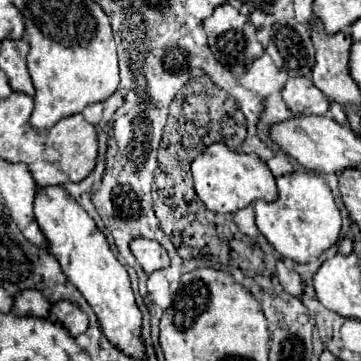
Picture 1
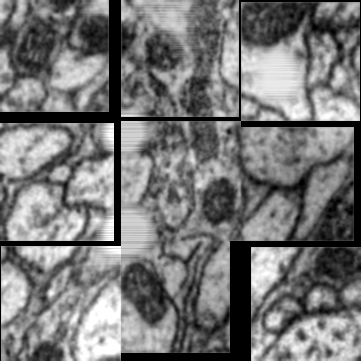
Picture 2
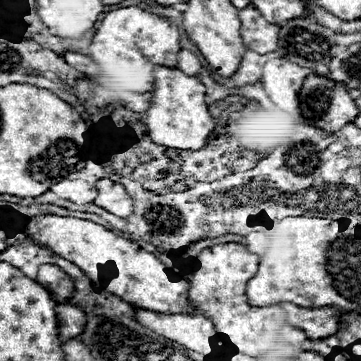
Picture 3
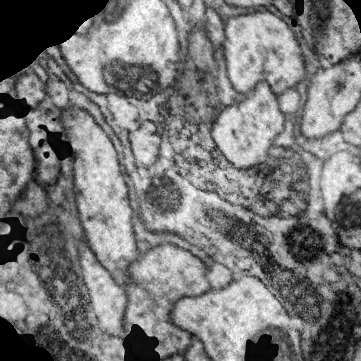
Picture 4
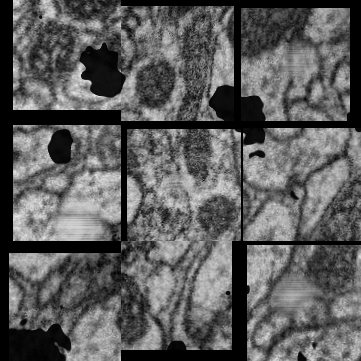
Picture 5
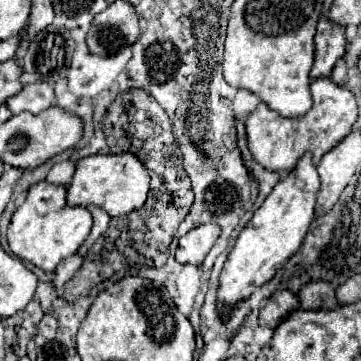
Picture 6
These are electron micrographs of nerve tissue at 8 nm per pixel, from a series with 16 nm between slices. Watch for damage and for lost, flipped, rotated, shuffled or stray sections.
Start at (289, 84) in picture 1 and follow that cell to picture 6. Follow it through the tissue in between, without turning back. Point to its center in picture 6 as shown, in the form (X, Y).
(37, 97)

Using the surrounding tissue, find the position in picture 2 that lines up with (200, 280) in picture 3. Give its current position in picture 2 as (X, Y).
(274, 174)

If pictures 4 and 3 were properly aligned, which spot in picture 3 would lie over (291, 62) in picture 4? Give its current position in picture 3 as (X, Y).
(158, 32)

